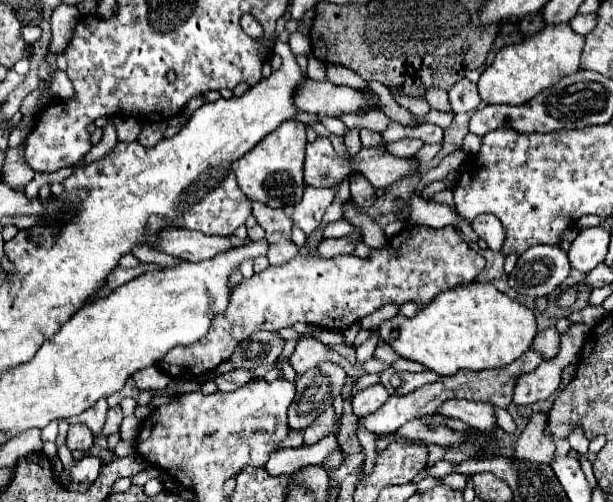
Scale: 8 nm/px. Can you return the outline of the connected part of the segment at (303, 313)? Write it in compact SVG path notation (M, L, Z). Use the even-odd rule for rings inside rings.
M417 224L405 226L395 238L387 240L383 248L371 248L371 254L367 258L345 254L345 256L325 260L319 256L299 254L299 258L293 258L293 262L289 264L285 262L285 266L269 266L261 274L255 274L253 278L243 280L239 286L235 286L229 300L229 308L225 310L225 314L219 314L213 320L209 334L205 334L205 338L197 340L193 346L177 346L177 350L171 350L169 354L165 354L159 366L171 378L193 380L193 378L199 378L203 372L217 368L221 362L225 362L229 354L233 354L237 344L249 338L253 332L279 330L295 322L305 322L305 324L313 324L327 330L345 330L351 324L365 318L367 314L373 314L375 310L391 302L397 306L415 302L419 308L423 308L429 302L433 302L437 294L475 282L477 274L483 268L485 268L485 258L477 250L473 250L457 234L453 226L443 226L443 228L429 228L429 226L417 226Z

